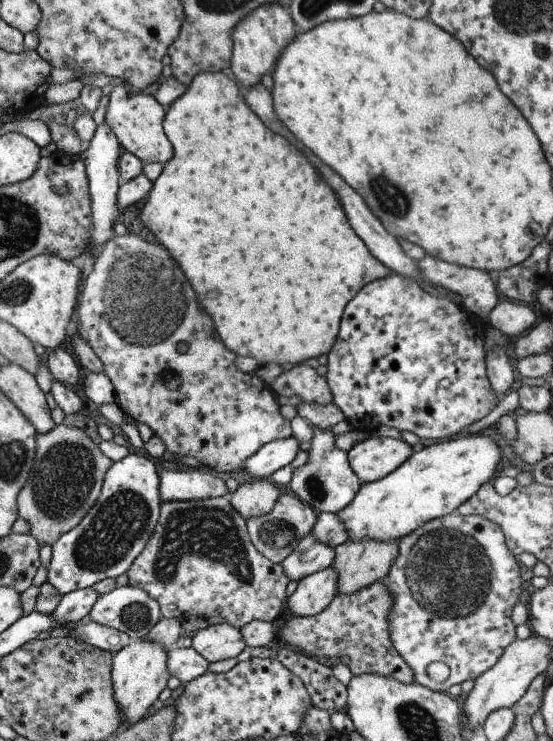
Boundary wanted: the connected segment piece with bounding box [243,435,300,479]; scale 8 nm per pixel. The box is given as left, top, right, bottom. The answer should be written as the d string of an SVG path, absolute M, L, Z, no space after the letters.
M291 435L264 444L255 454L245 459L244 474L267 479L275 470L287 466L299 452L299 441Z

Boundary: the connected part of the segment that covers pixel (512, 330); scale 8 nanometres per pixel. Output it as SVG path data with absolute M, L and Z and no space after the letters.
M503 300L491 309L486 322L489 327L497 328L505 337L513 338L533 326L535 314L529 306Z

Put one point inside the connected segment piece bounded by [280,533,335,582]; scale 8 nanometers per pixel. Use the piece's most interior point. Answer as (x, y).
(309, 556)

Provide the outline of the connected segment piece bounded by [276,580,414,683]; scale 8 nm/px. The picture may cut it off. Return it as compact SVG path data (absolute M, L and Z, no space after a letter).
M382 580L375 581L353 594L335 595L319 614L310 617L293 617L292 615L282 614L284 620L279 624L279 628L276 628L276 634L280 640L286 642L286 645L295 647L297 650L318 660L332 662L337 661L340 656L347 656L349 658L347 667L352 675L375 673L384 677L391 677L402 683L410 683L414 681L413 673L395 648L392 647L390 641L386 614L391 603L390 594Z

